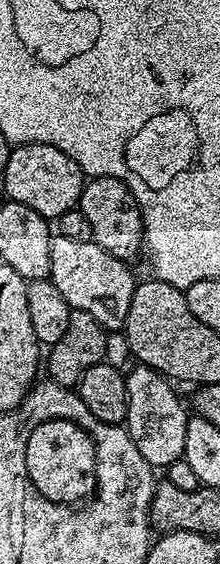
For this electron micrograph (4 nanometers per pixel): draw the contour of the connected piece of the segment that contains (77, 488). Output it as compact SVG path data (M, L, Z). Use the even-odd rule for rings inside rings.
M48 419L38 424L27 438L26 469L31 483L47 500L79 504L95 492L96 443L76 423L68 419Z

